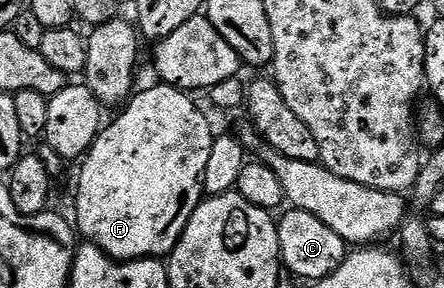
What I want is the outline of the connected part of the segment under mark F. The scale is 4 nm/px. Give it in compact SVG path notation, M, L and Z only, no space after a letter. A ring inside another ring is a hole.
M157 84L158 86L150 86L147 90L139 89L137 93L133 95L125 103L124 109L121 111L123 112L122 115L119 116L118 119L115 120L114 123L103 125L102 131L99 132L97 140L92 144L92 148L90 149L89 154L86 155L84 161L81 163L82 171L78 174L78 195L74 198L74 214L78 217L78 226L76 222L76 230L83 234L85 241L89 243L91 246L98 246L99 249L103 251L103 253L107 254L110 258L113 258L115 262L135 262L137 258L157 258L159 260L165 259L167 256L170 255L171 252L174 250L174 245L178 243L180 240L180 236L184 232L184 228L188 224L188 220L192 216L192 212L196 212L196 208L203 202L204 200L204 191L202 188L202 173L204 172L204 168L208 168L208 156L212 153L212 144L216 141L216 134L215 131L210 131L210 122L208 119L202 115L202 110L200 107L197 106L196 103L193 102L191 95L184 90L177 90L174 86L167 86L165 84Z

